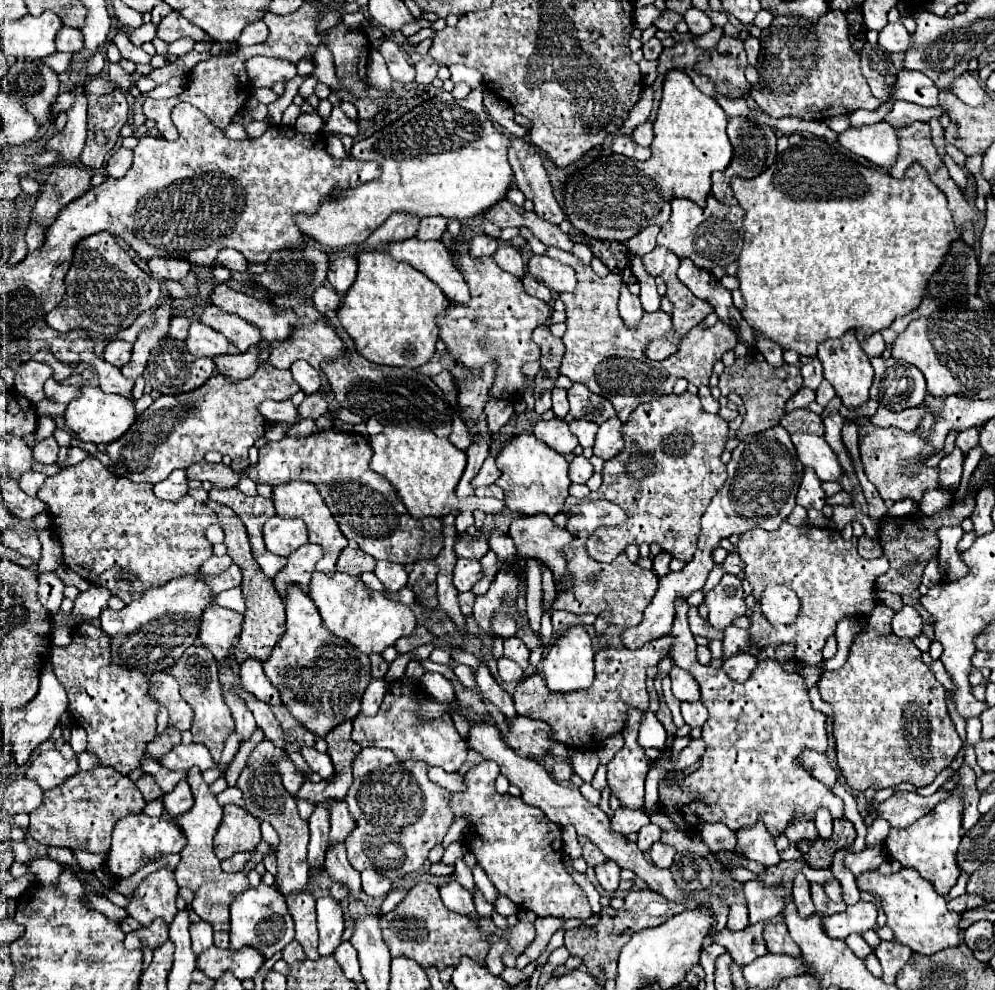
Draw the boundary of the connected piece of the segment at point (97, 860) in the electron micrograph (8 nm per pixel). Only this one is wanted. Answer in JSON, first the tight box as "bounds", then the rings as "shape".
{"bounds":[73,851,104,872],"shape":[[[73,851],[77,863],[86,872],[95,872],[103,866],[104,854],[92,854],[86,851]]]}

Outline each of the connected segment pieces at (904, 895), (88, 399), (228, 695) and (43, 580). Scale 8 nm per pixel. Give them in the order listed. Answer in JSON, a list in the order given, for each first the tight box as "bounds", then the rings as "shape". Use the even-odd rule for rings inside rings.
[{"bounds":[856,868,962,956],"shape":[[[902,868],[892,876],[882,876],[878,870],[864,872],[856,878],[860,890],[868,890],[880,896],[882,908],[888,918],[888,926],[896,934],[896,940],[908,946],[912,952],[922,956],[934,956],[944,948],[954,948],[962,944],[960,914],[946,908],[946,898],[940,896],[934,886],[924,880],[916,870]]]},{"bounds":[62,386,136,444],"shape":[[[82,386],[78,396],[74,400],[70,400],[62,418],[78,440],[92,442],[92,444],[110,444],[112,440],[118,440],[122,436],[122,432],[132,426],[136,412],[134,412],[134,402],[124,396],[104,394],[100,388]]]},{"bounds":[222,684,256,742],"shape":[[[228,684],[222,686],[222,694],[226,698],[228,708],[232,710],[232,716],[236,722],[236,734],[238,734],[240,742],[250,740],[250,736],[256,730],[256,722],[254,722],[252,712],[248,712],[248,708],[244,708],[244,704],[240,704],[240,700],[236,700],[236,696],[232,696],[232,692],[228,692]]]},{"bounds":[38,572,62,614],"shape":[[[42,572],[38,574],[38,580],[40,580],[40,588],[38,588],[38,596],[40,596],[40,602],[52,612],[56,614],[58,608],[60,608],[60,602],[62,602],[62,580],[54,574],[54,572]]]}]

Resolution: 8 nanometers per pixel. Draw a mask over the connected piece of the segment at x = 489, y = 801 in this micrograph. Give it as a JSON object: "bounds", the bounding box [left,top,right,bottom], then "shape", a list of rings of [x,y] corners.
{"bounds":[450,762,592,920],"shape":[[[480,762],[472,766],[464,774],[464,792],[450,794],[450,810],[454,812],[454,820],[464,818],[468,822],[464,830],[464,846],[468,852],[476,856],[478,866],[488,874],[492,884],[498,888],[502,896],[508,896],[518,908],[530,910],[536,916],[554,916],[554,918],[578,918],[588,920],[592,916],[592,908],[584,890],[574,882],[568,870],[562,864],[562,828],[560,824],[550,822],[538,808],[524,804],[520,798],[510,794],[498,794],[494,788],[494,780],[498,776],[498,766],[494,762]]]}

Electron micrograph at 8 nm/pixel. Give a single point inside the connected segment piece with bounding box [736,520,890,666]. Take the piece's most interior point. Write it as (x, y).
(833, 581)

